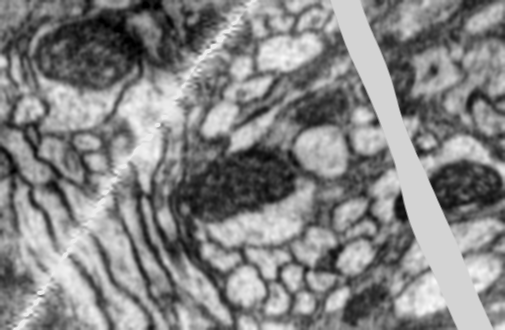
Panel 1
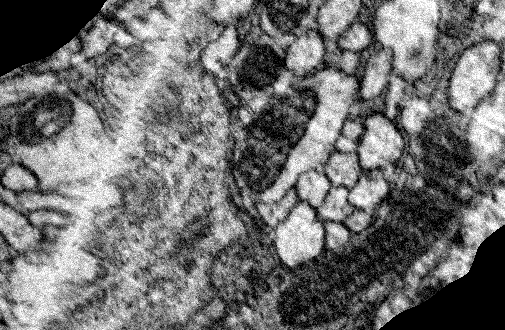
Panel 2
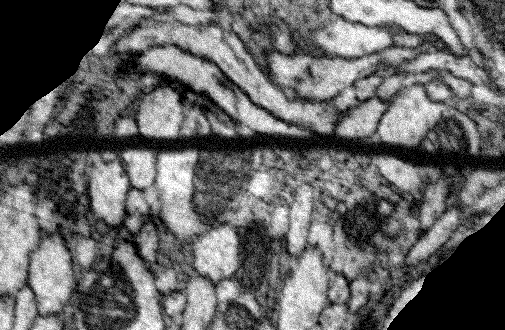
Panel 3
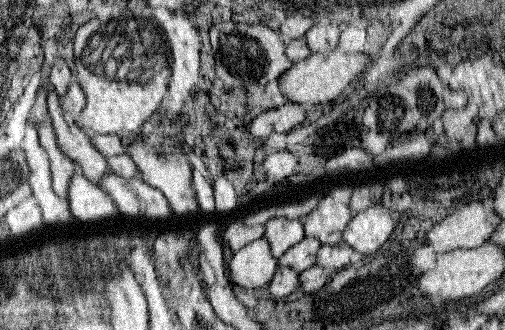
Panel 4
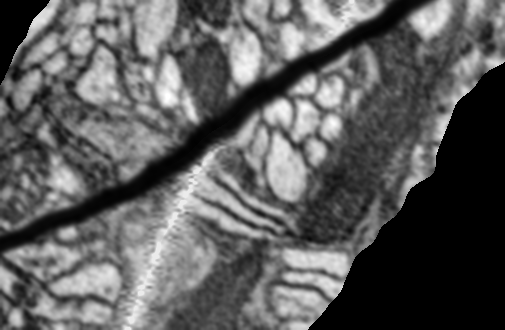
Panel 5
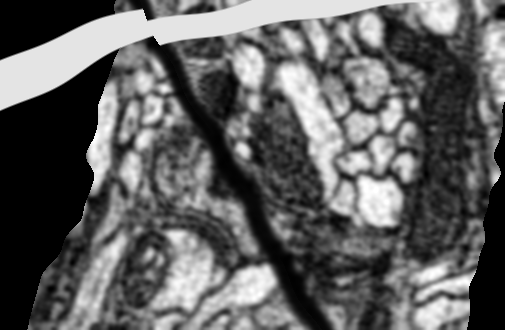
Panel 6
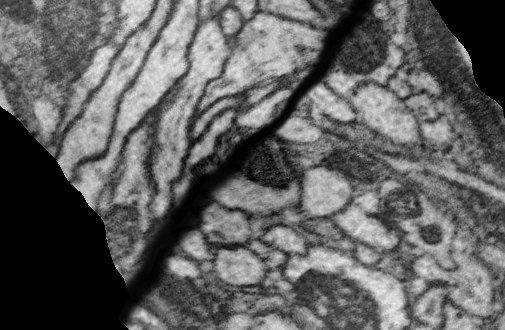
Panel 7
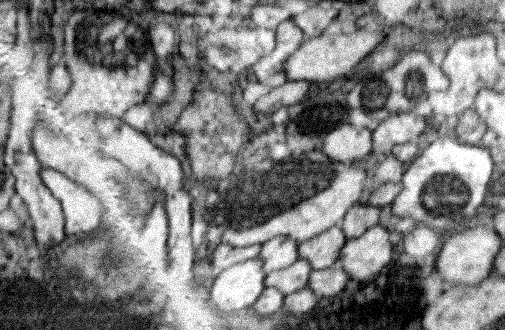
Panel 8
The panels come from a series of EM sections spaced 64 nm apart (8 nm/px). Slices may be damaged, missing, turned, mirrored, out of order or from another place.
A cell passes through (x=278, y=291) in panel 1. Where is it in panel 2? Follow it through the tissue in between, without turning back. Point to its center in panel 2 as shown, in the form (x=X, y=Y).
(x=338, y=236)

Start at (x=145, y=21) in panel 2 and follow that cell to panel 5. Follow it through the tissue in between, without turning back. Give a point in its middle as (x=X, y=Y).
(x=81, y=44)

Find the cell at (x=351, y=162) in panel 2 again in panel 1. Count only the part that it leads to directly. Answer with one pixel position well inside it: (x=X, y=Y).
(x=317, y=251)

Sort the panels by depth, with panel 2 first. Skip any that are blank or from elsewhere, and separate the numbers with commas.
2, 6, 5, 8, 3, 4, 7, 1

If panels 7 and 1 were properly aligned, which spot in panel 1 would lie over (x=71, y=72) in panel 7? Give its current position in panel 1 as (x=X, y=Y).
(x=69, y=312)

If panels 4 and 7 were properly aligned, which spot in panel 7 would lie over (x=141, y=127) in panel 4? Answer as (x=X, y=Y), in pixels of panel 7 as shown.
(x=278, y=19)

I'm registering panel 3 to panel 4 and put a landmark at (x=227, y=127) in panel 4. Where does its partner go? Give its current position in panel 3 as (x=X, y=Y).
(x=326, y=160)

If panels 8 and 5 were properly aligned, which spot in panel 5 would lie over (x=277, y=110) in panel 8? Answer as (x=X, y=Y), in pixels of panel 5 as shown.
(x=181, y=111)

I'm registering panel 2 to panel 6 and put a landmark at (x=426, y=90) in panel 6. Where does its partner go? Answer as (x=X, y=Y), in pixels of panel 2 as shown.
(x=402, y=207)

